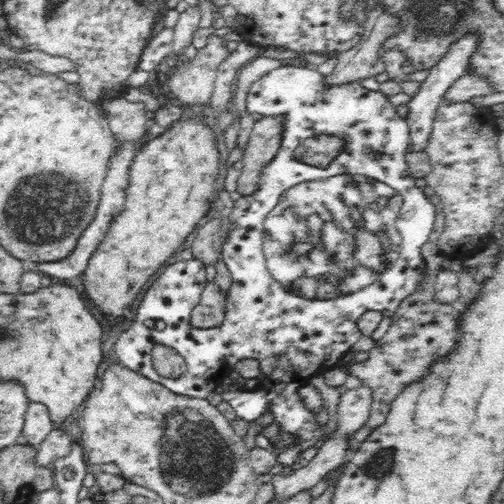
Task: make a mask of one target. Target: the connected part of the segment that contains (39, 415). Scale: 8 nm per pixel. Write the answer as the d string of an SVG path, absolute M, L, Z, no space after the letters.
M30 403L25 415L24 430L18 443L38 448L39 444L55 430L48 409L42 403Z

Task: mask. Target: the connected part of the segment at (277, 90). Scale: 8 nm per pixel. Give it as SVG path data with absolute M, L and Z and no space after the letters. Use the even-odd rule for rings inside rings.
M284 65L280 68L275 68L274 70L272 70L272 72L268 72L268 74L265 74L264 76L262 76L262 78L256 80L256 82L254 82L254 84L252 84L252 86L250 87L250 90L247 94L247 112L257 112L258 114L262 114L264 117L284 115L284 130L282 130L282 142L280 142L280 148L278 149L278 152L276 152L276 156L274 156L274 158L262 169L257 192L254 192L252 196L237 200L234 211L229 214L229 222L231 223L231 225L229 228L228 236L226 236L221 248L221 259L231 271L232 277L231 287L229 288L228 292L226 292L227 305L225 306L224 322L220 324L220 326L214 328L196 328L196 330L194 330L193 326L190 324L190 314L192 314L194 306L198 306L198 302L200 300L200 297L202 296L202 291L204 290L204 287L208 282L208 278L206 278L207 266L204 265L202 261L196 258L187 261L180 260L178 258L172 259L168 262L168 264L162 267L162 274L160 274L160 276L156 278L156 280L148 288L148 290L146 290L146 296L144 296L144 300L142 300L142 304L140 304L140 308L138 308L138 326L134 326L134 324L132 324L129 329L122 331L120 338L118 338L118 340L115 342L114 352L116 352L116 358L120 360L118 364L129 368L134 372L138 372L142 376L145 376L150 380L159 382L160 384L166 386L166 388L168 388L172 393L184 394L184 396L192 398L206 399L207 397L204 396L204 394L198 397L194 397L194 394L188 394L188 380L190 380L190 386L198 388L198 386L200 386L200 384L204 384L204 382L210 382L210 380L218 380L218 376L222 376L222 372L226 370L226 366L233 366L236 362L242 360L243 358L254 358L254 360L258 360L261 370L260 376L257 376L258 386L250 391L238 390L234 392L221 393L223 401L226 401L230 404L230 406L235 411L238 419L244 420L248 423L254 422L257 418L260 418L260 416L262 416L264 412L266 412L266 410L269 410L270 412L272 412L274 421L278 423L278 427L280 427L280 435L289 434L296 438L293 446L284 447L284 450L281 450L278 453L274 453L275 463L280 463L280 465L284 465L284 467L290 467L291 465L296 463L296 459L298 457L308 456L309 454L311 454L313 452L314 444L316 444L316 442L318 442L318 440L320 440L320 438L324 436L324 428L323 426L320 426L318 422L316 422L315 413L311 412L304 405L304 402L300 399L298 390L301 387L308 385L309 379L313 375L322 374L330 367L337 365L344 354L351 350L352 345L355 342L358 342L360 338L362 338L362 331L359 328L360 323L358 322L360 321L360 316L362 316L364 312L368 312L368 310L375 310L380 313L381 321L378 325L371 329L370 335L375 342L378 339L382 339L383 336L387 333L390 323L392 322L392 315L396 312L396 309L400 306L400 303L402 303L407 296L410 296L417 289L419 282L423 279L422 270L424 262L423 258L421 257L421 246L428 242L429 236L432 236L433 223L438 216L435 213L435 206L429 201L427 195L423 193L422 189L415 186L415 178L408 172L406 164L406 153L408 153L409 148L410 131L408 128L408 123L405 121L405 119L402 119L398 115L396 107L397 106L390 103L388 97L382 94L380 91L368 91L366 88L362 87L360 81L348 82L348 84L340 84L340 86L327 86L324 81L324 76L317 71L316 67L312 66L298 67L294 65ZM312 135L332 135L335 137L338 136L344 139L344 142L346 142L346 146L344 146L344 152L342 152L340 156L336 156L336 160L334 160L334 162L332 162L332 164L330 164L328 168L316 168L316 166L308 166L308 164L304 164L295 159L294 154L296 148L300 143L303 142L304 139L307 139ZM321 236L325 236L330 240L334 240L338 236L338 242L328 242L328 240L326 240L326 242L321 243ZM294 280L297 280L296 287L297 291L300 292L297 294L299 294L303 298L300 298L300 296L292 296L292 294L284 292L284 288L280 286L281 283L284 287L289 287L292 285L292 282ZM148 320L154 320L154 322L156 322L156 320L162 320L162 322L166 324L166 327L164 328L164 330L156 330L154 326L148 326ZM157 344L163 344L164 346L176 348L176 350L178 350L178 352L180 352L180 354L184 356L185 363L187 364L187 371L182 376L180 376L180 378L169 379L154 372L151 364L151 350L153 349L153 346Z

